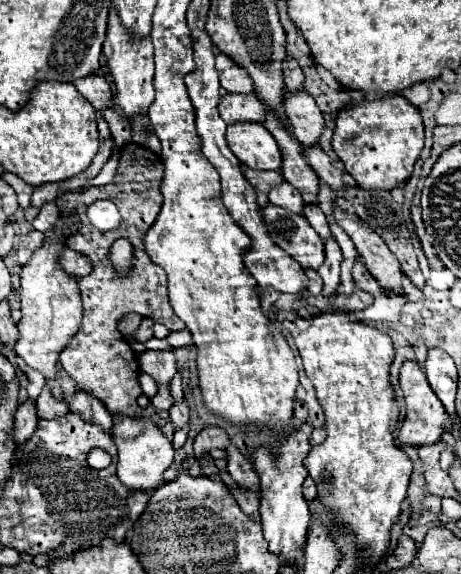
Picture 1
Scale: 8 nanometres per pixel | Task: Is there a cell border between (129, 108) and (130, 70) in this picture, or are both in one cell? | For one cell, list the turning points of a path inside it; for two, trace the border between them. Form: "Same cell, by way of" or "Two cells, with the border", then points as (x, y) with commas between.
Same cell, by way of (136, 90)

